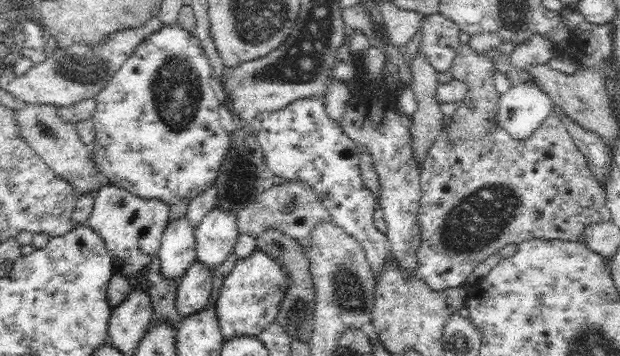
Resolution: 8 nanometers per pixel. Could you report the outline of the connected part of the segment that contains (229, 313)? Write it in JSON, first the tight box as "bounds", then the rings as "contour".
{"bounds":[214,248,288,338],"contour":[[[257,248],[252,255],[236,260],[234,268],[224,278],[214,306],[224,338],[234,338],[238,335],[258,336],[268,324],[276,321],[286,292],[288,275],[282,269],[282,263],[264,249]]]}

